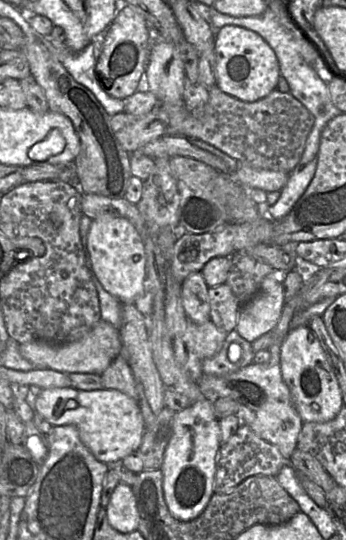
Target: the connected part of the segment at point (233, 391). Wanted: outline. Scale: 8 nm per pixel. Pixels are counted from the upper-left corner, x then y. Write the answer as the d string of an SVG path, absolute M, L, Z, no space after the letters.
M301 293L285 302L282 314L274 329L271 359L268 365L250 364L237 372L225 376L203 374L199 387L212 402L219 398L232 398L239 403L237 417L248 425L256 435L276 446L291 465L291 454L297 448L299 434L304 422L295 409L289 388L283 381L280 368L281 344L290 331L290 322L301 305Z

